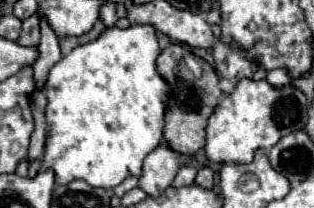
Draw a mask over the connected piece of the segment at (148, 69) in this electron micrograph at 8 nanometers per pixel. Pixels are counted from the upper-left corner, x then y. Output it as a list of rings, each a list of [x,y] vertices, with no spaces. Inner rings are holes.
[[[131,24],[125,30],[111,26],[97,40],[73,48],[51,68],[45,84],[47,142],[43,168],[53,170],[59,184],[85,180],[91,186],[109,190],[129,176],[139,176],[145,156],[163,140],[167,104],[173,100],[171,84],[157,72],[155,60],[159,54],[159,40],[151,24]]]

